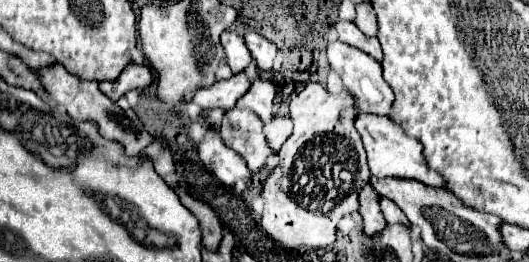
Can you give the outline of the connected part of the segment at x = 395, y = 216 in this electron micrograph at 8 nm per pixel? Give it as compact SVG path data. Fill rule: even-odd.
M380 197L380 209L384 213L384 219L388 223L404 223L404 225L410 225L408 219L402 215L400 207L392 201L392 199L386 199L386 197Z

